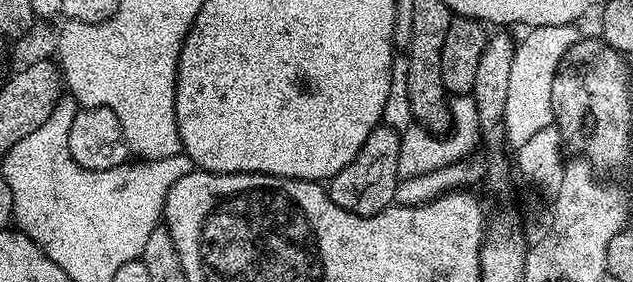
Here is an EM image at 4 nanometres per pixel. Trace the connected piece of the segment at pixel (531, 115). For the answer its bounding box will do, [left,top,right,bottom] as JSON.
[503,24,581,148]

